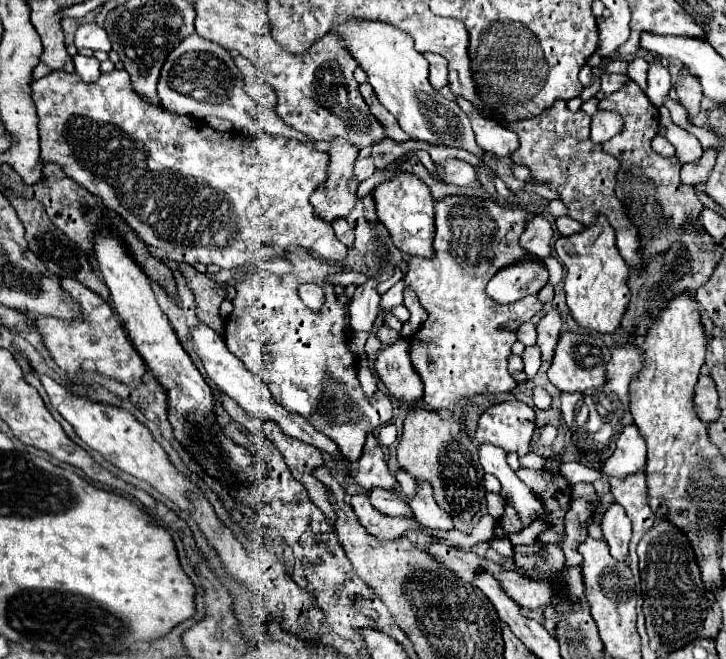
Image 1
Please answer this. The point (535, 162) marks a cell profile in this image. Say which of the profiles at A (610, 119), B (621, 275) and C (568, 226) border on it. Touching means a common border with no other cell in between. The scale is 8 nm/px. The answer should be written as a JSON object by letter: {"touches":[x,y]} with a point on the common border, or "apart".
{"A":{"touches":[589,134]},"B":{"touches":[614,238]},"C":{"touches":[577,221]}}

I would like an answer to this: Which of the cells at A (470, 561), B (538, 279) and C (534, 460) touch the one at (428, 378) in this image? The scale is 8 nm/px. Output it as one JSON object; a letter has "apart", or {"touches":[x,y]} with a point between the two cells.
{"A":"apart","B":{"touches":[495,274]},"C":"apart"}

